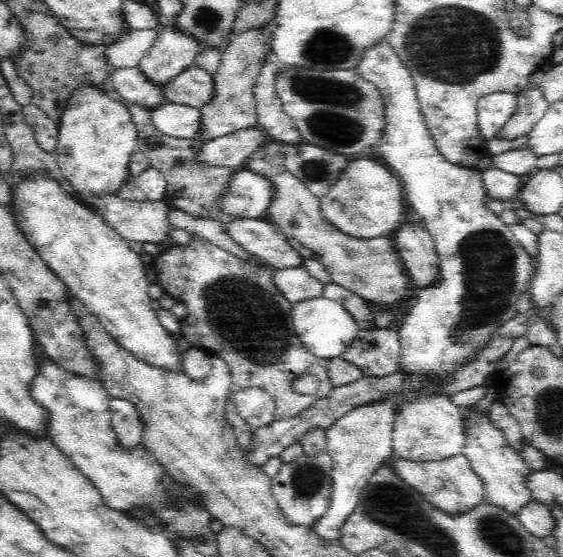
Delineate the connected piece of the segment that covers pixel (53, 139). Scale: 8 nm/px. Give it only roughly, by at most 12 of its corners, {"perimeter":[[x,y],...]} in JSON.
{"perimeter":[[37,105],[23,107],[25,123],[47,153],[59,144],[59,124]]}

